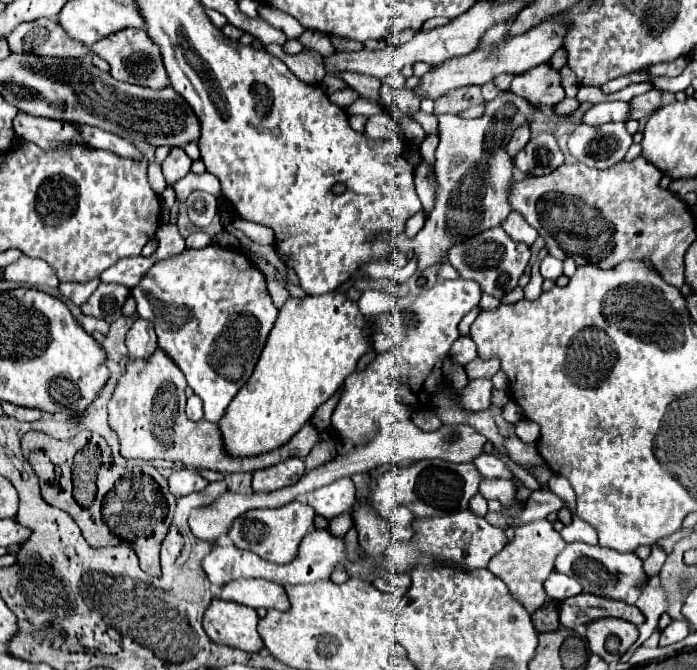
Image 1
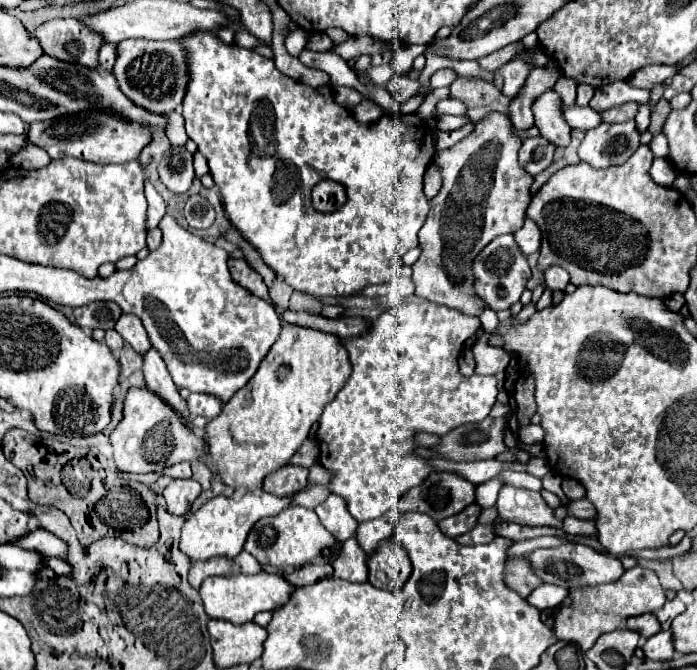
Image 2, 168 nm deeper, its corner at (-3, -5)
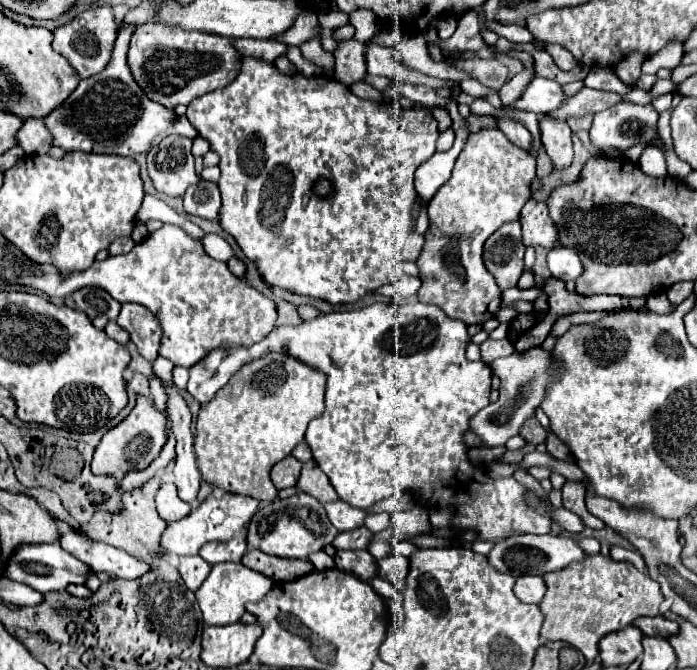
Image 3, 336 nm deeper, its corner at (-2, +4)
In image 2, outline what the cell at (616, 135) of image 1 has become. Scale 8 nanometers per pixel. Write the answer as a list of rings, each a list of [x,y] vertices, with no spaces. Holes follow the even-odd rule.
[[[634,121],[616,125],[602,123],[602,127],[586,131],[586,137],[578,147],[578,157],[596,169],[606,169],[626,163],[638,147],[640,133],[636,131]]]

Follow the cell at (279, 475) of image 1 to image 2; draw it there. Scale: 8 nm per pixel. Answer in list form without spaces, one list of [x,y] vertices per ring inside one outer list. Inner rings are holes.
[[[284,465],[264,479],[264,491],[278,497],[292,495],[292,491],[296,493],[302,487],[306,487],[306,477],[308,477],[308,469],[296,465]]]

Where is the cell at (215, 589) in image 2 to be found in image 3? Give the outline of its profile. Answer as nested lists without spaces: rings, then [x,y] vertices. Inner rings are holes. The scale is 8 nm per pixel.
[[[217,564],[211,568],[211,574],[207,576],[207,580],[203,582],[203,586],[195,592],[197,596],[197,604],[203,612],[203,624],[207,626],[225,626],[225,624],[233,624],[239,622],[239,618],[245,612],[245,604],[247,602],[257,602],[259,598],[263,598],[273,586],[273,580],[249,570],[243,564]]]

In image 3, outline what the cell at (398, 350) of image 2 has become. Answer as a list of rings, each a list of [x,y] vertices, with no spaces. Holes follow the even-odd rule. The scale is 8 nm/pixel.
[[[377,302],[361,310],[317,316],[299,326],[277,326],[263,342],[249,348],[211,350],[203,362],[189,368],[187,392],[205,404],[243,364],[263,358],[269,352],[287,352],[327,376],[325,412],[321,418],[311,420],[305,442],[311,448],[313,460],[327,474],[343,502],[355,508],[369,508],[379,500],[409,490],[427,508],[451,508],[453,518],[449,526],[473,530],[477,538],[485,542],[497,542],[517,534],[549,534],[551,518],[527,502],[529,490],[523,484],[513,476],[491,478],[485,468],[475,466],[467,456],[469,448],[463,442],[463,434],[469,430],[471,416],[489,404],[491,392],[491,368],[485,362],[467,360],[467,344],[467,326],[461,320],[447,318],[437,306],[421,302],[401,306]]]

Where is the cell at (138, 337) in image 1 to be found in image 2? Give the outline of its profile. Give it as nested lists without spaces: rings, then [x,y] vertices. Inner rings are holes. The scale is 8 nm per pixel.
[[[150,347],[148,349],[148,355],[144,355],[142,371],[144,371],[146,387],[150,391],[158,393],[168,405],[172,405],[176,411],[180,411],[180,415],[186,421],[190,421],[190,413],[188,413],[188,407],[186,407],[186,401],[178,395],[178,387],[170,379],[170,373],[166,369],[166,363],[162,361],[160,353],[154,347]]]

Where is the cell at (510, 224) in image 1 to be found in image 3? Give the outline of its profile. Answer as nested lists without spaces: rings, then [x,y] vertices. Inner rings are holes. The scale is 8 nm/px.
[[[531,198],[519,216],[523,226],[523,244],[525,246],[545,246],[547,250],[559,244],[559,234],[555,230],[555,222],[551,222],[549,210],[543,202]]]

